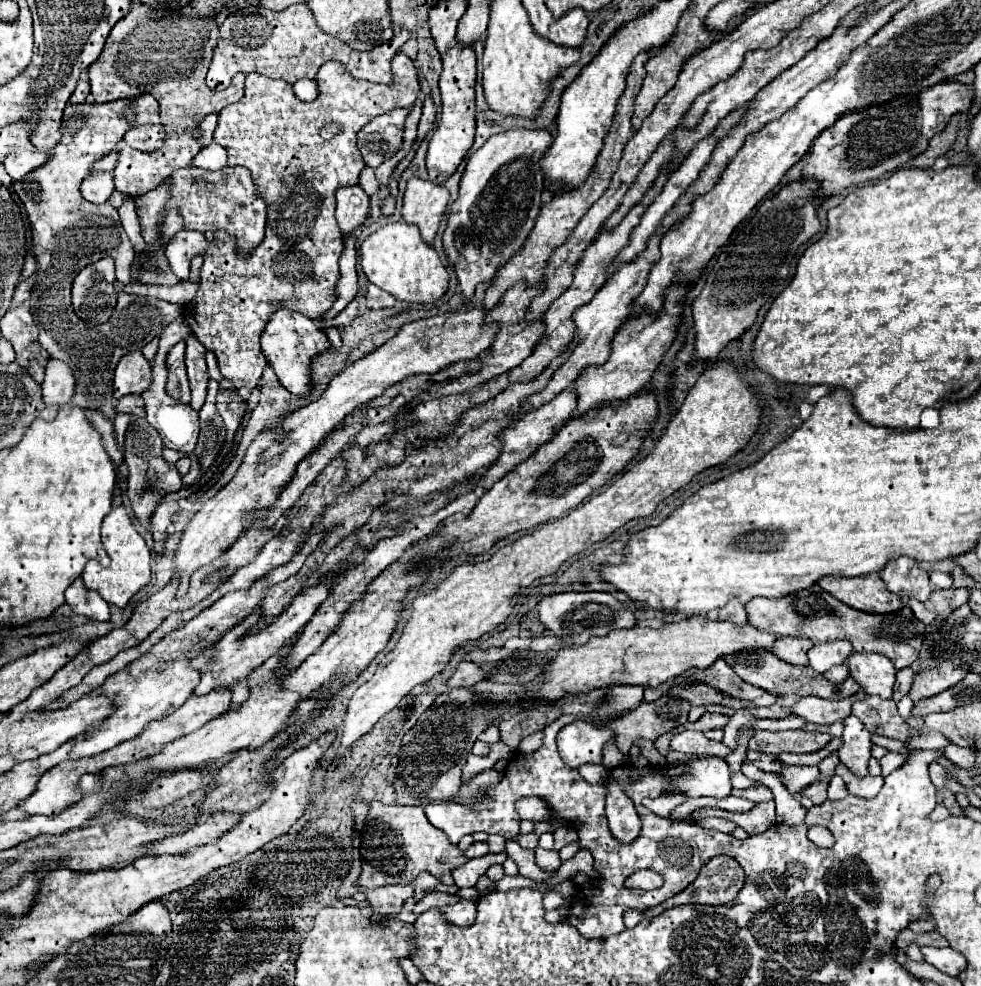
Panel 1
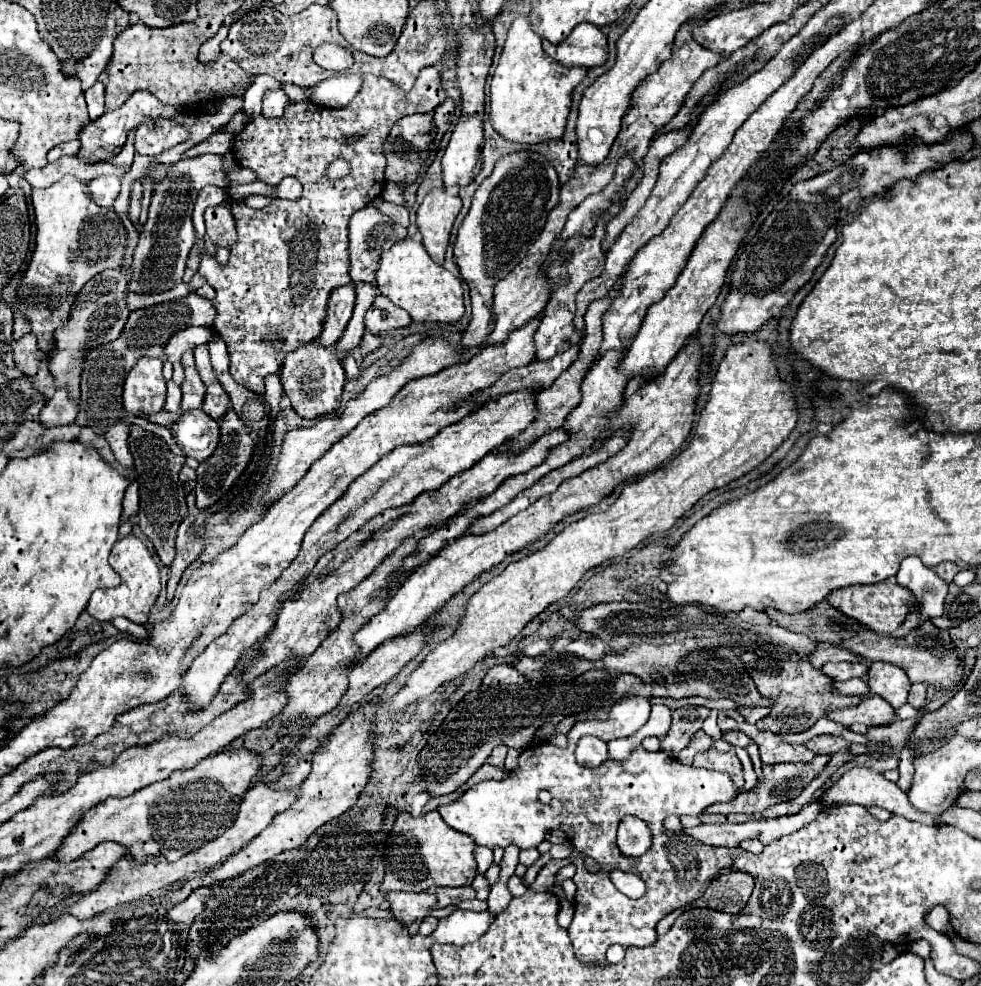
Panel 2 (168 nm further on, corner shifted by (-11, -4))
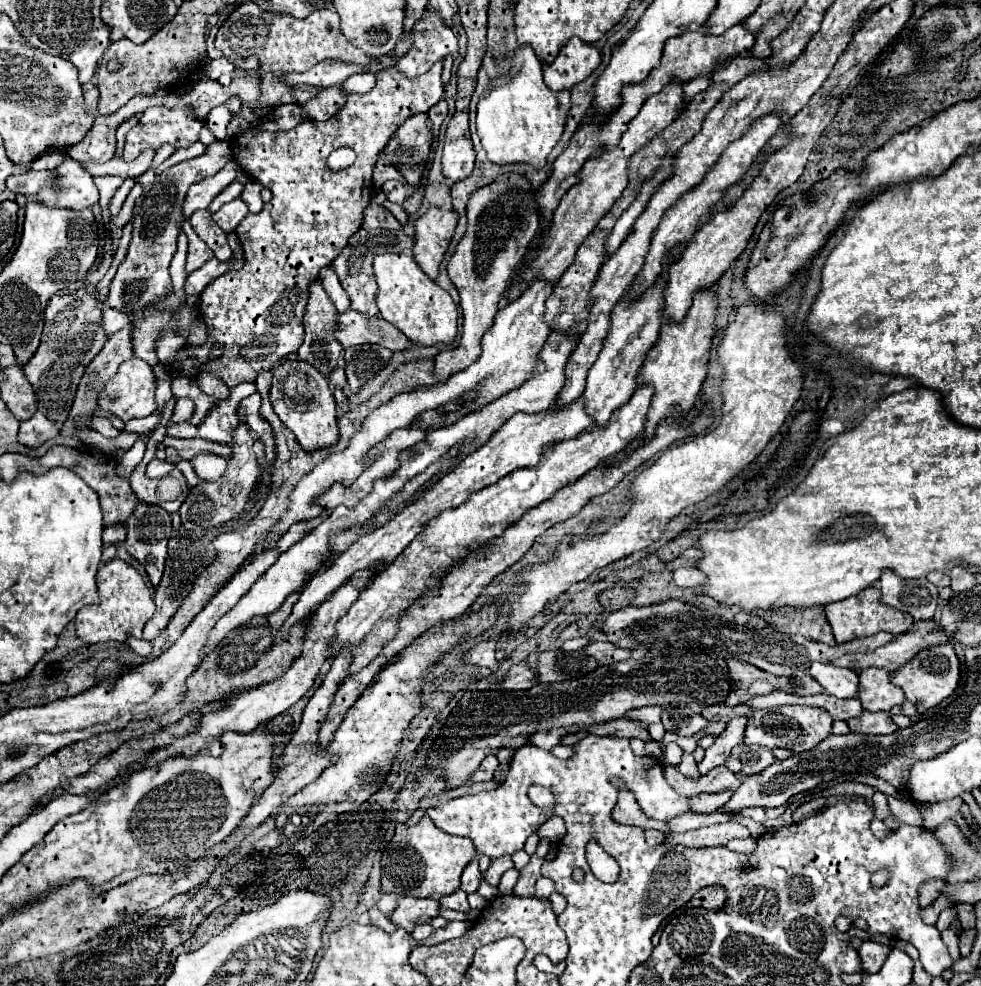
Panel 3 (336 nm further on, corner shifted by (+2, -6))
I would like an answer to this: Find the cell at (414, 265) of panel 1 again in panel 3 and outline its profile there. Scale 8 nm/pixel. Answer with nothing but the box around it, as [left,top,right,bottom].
[374,253,458,347]

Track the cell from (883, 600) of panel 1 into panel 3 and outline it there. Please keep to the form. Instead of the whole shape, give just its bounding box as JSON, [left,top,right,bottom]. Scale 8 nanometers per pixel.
[824,587,914,643]

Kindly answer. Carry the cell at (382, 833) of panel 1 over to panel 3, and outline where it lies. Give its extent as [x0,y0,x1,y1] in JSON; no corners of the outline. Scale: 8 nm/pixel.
[382,815,478,897]

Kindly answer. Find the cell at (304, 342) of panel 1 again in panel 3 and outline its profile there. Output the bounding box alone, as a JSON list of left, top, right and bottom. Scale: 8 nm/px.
[270,361,338,453]

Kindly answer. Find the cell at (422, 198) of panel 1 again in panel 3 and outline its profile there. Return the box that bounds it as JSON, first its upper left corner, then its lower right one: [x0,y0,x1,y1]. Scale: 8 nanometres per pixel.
[412,207,458,281]

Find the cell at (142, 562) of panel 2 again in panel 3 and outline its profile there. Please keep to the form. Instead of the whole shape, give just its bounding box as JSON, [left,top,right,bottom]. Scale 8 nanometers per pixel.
[74,559,154,645]

